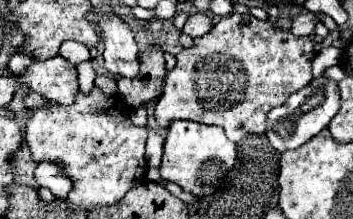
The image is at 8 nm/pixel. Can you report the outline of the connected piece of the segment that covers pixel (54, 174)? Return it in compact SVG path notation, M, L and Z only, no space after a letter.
M42 161L34 171L36 185L48 187L56 199L66 199L66 195L72 189L72 179L64 173L64 167L58 167L58 163Z

